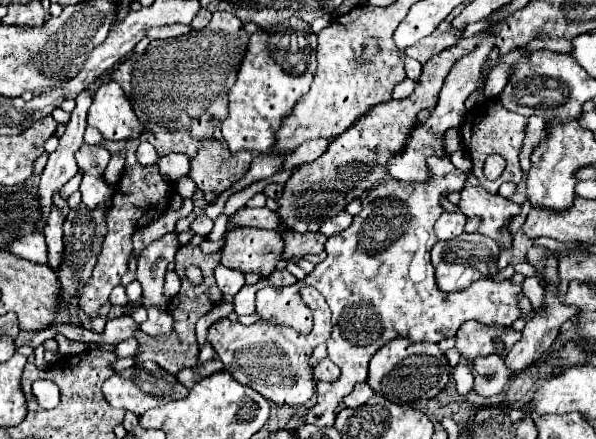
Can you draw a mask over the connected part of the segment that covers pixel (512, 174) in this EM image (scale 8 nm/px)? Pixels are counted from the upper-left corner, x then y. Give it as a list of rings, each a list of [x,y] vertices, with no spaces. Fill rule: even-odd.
[[[485,99],[483,101],[483,109],[481,107],[473,107],[473,117],[467,117],[461,125],[461,139],[463,139],[463,147],[469,153],[471,161],[473,161],[473,173],[479,181],[479,185],[483,189],[487,189],[489,193],[497,193],[499,185],[503,181],[511,181],[511,183],[519,183],[521,181],[521,167],[519,167],[519,151],[523,147],[523,139],[525,139],[525,129],[527,129],[527,119],[521,115],[515,115],[507,109],[503,109],[503,105],[499,105],[499,99]],[[491,153],[499,153],[505,157],[507,167],[503,171],[503,175],[495,181],[489,181],[483,175],[483,163],[487,159],[487,155]]]

